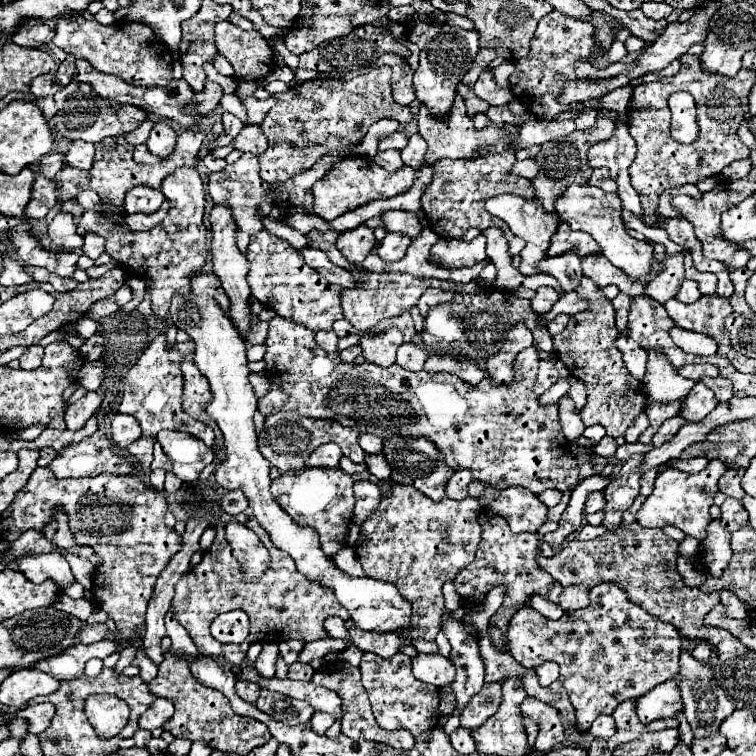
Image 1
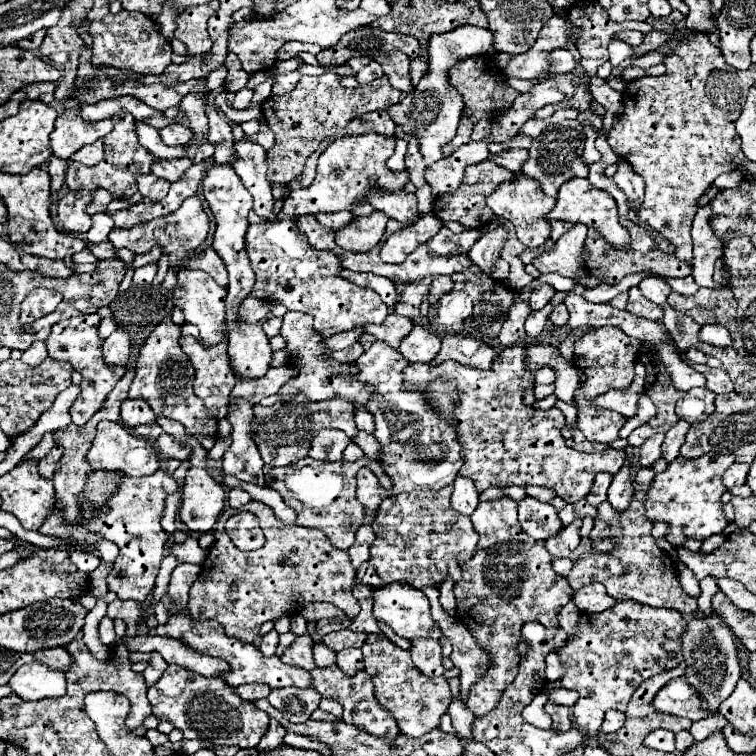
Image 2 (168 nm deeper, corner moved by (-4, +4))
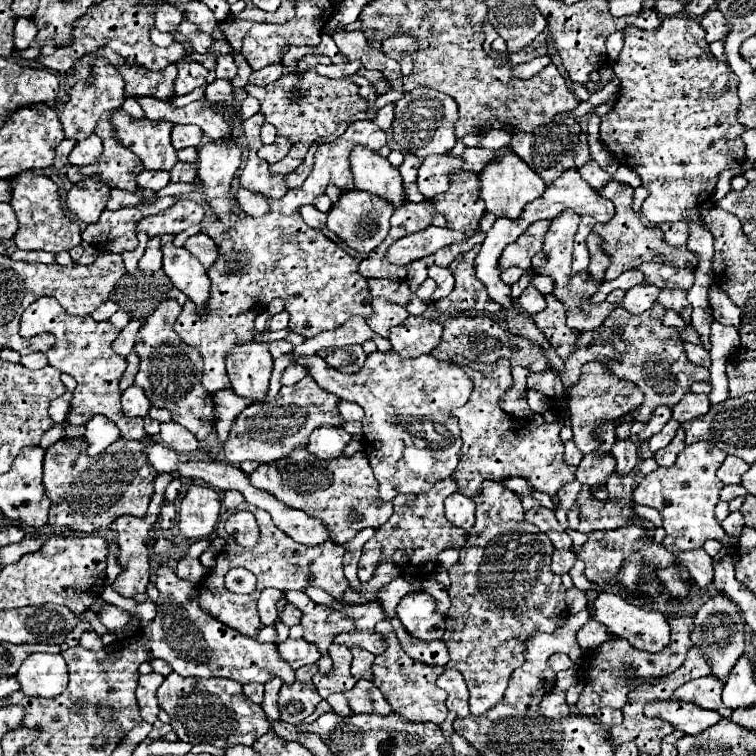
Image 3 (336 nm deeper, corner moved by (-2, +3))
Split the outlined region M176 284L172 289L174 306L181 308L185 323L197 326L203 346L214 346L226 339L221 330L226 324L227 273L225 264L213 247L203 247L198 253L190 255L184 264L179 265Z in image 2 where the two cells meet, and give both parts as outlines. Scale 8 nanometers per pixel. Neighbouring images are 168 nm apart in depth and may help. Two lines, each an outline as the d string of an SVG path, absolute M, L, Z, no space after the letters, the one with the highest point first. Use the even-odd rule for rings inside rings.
M203 247L198 253L190 255L184 264L190 269L203 270L217 284L226 288L228 270L225 270L223 260L221 260L219 254L217 254L213 247Z
M185 264L179 265L176 273L176 284L172 289L174 306L181 308L185 323L197 326L203 346L214 346L226 339L221 330L226 324L226 288L223 288L203 270L190 269Z

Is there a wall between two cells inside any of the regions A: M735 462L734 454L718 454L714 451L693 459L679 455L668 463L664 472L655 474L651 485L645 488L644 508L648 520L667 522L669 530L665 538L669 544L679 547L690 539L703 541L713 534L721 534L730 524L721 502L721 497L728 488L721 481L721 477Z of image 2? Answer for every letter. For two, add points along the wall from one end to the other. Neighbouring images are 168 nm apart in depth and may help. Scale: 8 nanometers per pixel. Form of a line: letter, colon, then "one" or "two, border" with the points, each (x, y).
A: one

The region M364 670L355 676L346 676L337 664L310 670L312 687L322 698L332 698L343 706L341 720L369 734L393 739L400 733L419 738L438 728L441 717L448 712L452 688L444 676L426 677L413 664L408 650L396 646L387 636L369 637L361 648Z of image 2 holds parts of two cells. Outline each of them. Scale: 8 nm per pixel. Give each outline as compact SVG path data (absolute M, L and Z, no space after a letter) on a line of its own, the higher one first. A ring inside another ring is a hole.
M385 635L369 637L361 650L364 670L372 678L376 700L395 717L400 733L419 738L433 728L438 728L441 717L448 712L452 701L452 688L448 679L444 676L426 677L411 661L410 652L396 646Z
M335 663L324 668L315 667L310 670L310 673L313 689L318 690L322 698L332 698L343 706L343 714L340 718L343 722L369 731L369 734L381 738L393 739L400 734L395 717L377 702L372 678L365 670L361 670L355 676L350 677L342 673L341 668Z

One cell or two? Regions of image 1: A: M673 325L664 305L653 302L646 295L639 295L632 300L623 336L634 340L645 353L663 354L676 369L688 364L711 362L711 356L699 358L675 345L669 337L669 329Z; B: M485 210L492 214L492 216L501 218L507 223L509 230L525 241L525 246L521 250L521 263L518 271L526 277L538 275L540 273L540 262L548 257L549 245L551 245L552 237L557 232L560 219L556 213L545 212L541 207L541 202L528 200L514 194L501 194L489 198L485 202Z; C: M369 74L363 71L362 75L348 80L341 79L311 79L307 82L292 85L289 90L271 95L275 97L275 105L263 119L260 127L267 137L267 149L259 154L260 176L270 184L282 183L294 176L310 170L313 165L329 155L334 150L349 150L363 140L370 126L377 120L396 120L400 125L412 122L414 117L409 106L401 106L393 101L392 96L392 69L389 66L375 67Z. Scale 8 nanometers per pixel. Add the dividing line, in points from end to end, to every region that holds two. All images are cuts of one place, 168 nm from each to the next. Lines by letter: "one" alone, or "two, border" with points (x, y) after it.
A: one
B: one
C: one

